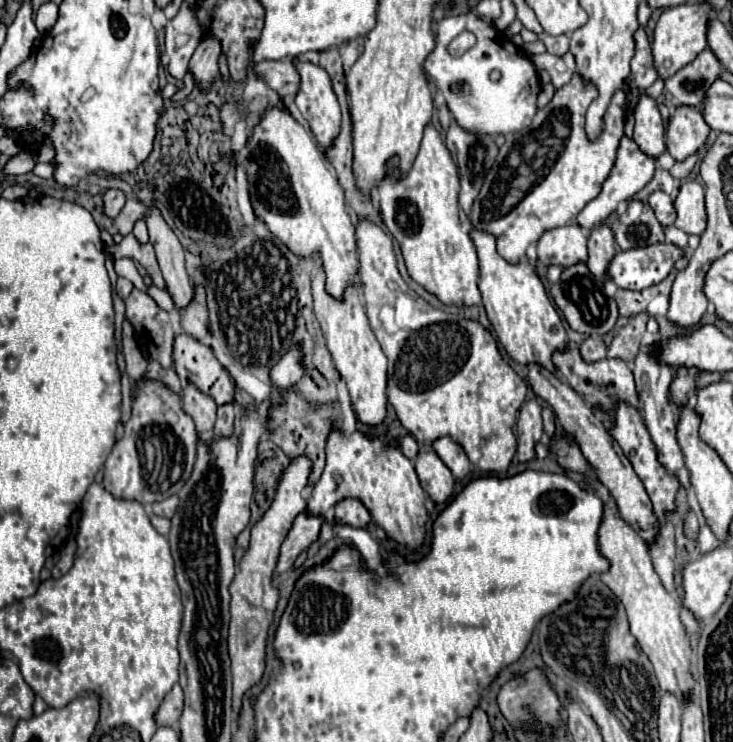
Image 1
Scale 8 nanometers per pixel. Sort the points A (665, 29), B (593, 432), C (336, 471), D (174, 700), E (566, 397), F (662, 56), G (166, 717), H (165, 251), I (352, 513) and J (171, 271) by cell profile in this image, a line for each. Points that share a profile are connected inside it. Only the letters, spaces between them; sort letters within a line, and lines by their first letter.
A F
B E
C
D G
H J
I

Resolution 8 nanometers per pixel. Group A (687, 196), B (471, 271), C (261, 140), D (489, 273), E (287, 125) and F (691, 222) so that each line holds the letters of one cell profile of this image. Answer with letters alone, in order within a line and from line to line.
A F
B
C E
D

